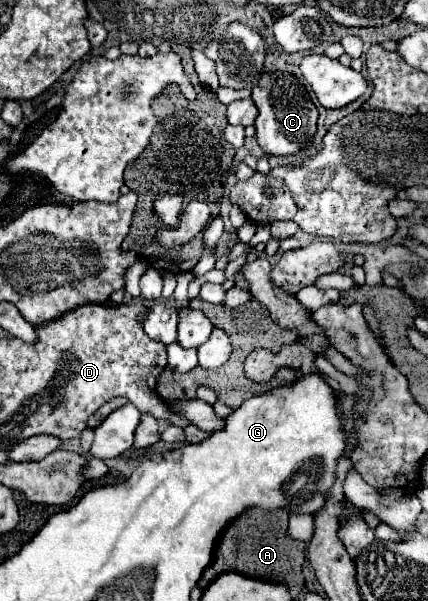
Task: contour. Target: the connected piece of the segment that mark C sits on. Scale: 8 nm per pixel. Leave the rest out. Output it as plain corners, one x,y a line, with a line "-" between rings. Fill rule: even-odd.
266,72
258,86
252,88
252,100
258,108
256,140
260,148
270,156
298,154
302,148
312,148
310,138
316,136
318,110
310,100
306,88
288,72

